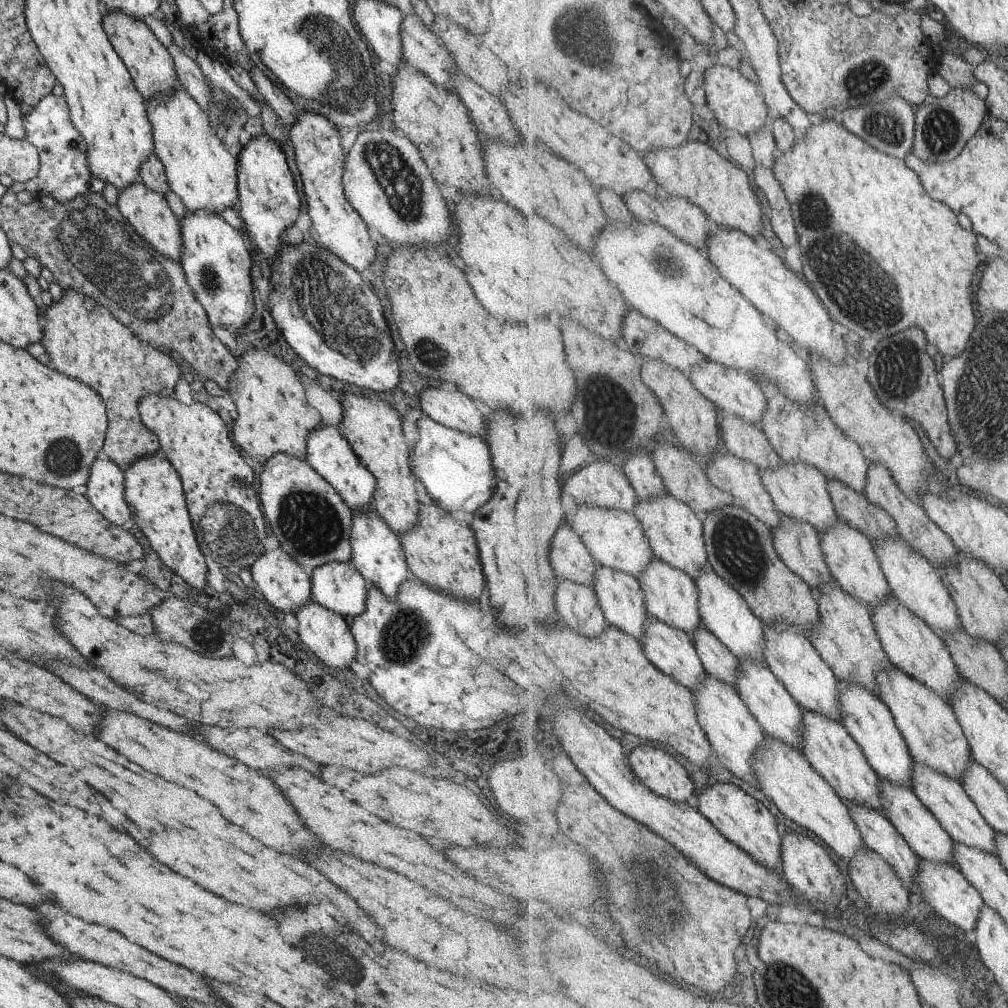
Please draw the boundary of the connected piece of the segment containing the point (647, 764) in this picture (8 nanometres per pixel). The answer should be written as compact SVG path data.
M639 745L629 756L635 774L653 792L678 803L696 794L689 772L675 760L671 749Z

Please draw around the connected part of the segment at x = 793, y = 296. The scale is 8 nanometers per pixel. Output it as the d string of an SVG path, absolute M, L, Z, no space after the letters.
M714 225L708 238L707 255L720 273L733 283L761 313L773 318L784 336L793 336L801 346L839 363L847 362L849 349L833 338L833 320L819 296L791 271L783 259L763 240L751 238L745 231Z

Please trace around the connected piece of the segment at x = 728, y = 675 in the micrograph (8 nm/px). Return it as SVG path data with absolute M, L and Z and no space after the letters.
M704 624L692 634L706 672L732 687L738 681L738 656Z

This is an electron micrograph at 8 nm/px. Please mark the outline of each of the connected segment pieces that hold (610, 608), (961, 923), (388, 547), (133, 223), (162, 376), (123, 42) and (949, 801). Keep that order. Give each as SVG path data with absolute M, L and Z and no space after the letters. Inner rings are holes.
M600 565L595 573L593 587L598 594L601 608L604 610L605 618L608 619L610 626L620 628L641 641L649 612L640 580L628 572Z
M921 858L920 869L916 876L914 890L925 900L933 911L941 918L959 927L964 932L974 930L979 921L981 909L985 902L980 890L963 874L963 871L951 863L940 863Z
M373 507L351 511L349 544L350 563L366 580L367 587L376 586L389 600L394 599L400 582L409 578L409 572L400 538L381 520Z
M140 180L133 181L118 192L116 207L121 216L153 250L174 261L179 260L182 245L180 226L162 194L149 190Z
M77 289L62 290L59 300L52 301L43 310L45 326L42 329L40 344L46 349L49 366L68 377L85 383L93 389L106 408L106 431L102 442L101 454L114 462L122 471L136 458L159 452L157 437L141 422L138 415L138 400L149 393L172 395L175 383L181 378L179 368L169 354L161 353L155 346L149 346L149 340L138 339L123 323L111 316L111 313L98 302L86 297Z
M102 9L102 29L113 47L115 54L127 68L129 76L142 96L146 100L154 94L170 93L177 84L173 61L165 47L151 32L150 28L141 20L121 11L107 11Z
M919 761L914 762L912 782L915 794L937 817L956 843L965 843L967 846L997 855L996 830L985 820L976 802L973 802L965 790L963 782Z

